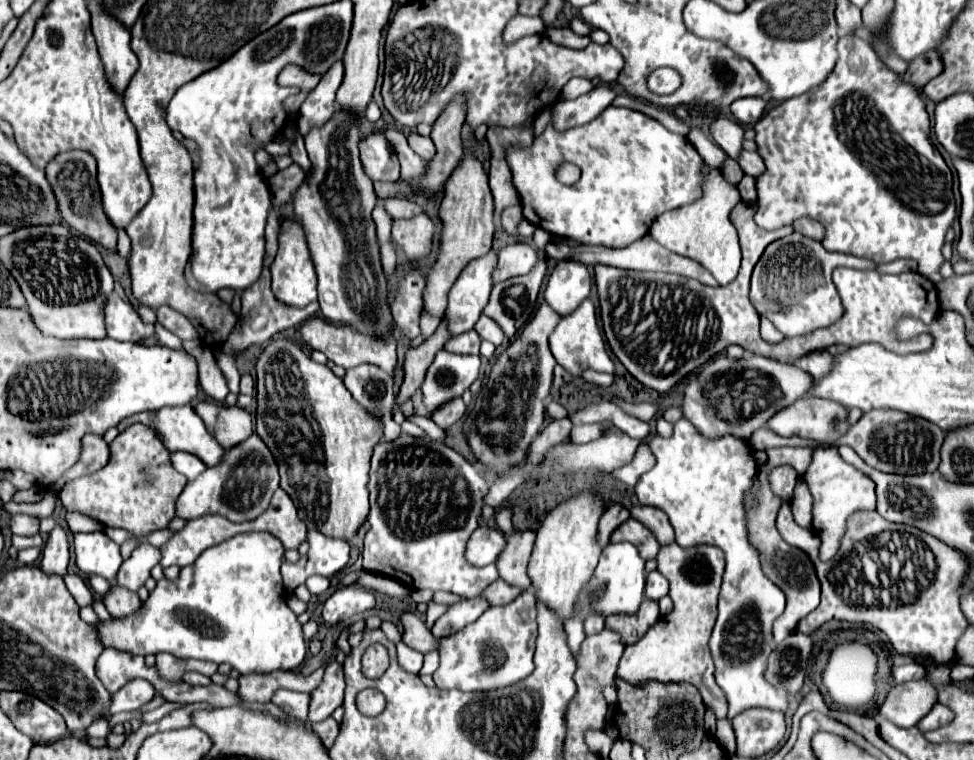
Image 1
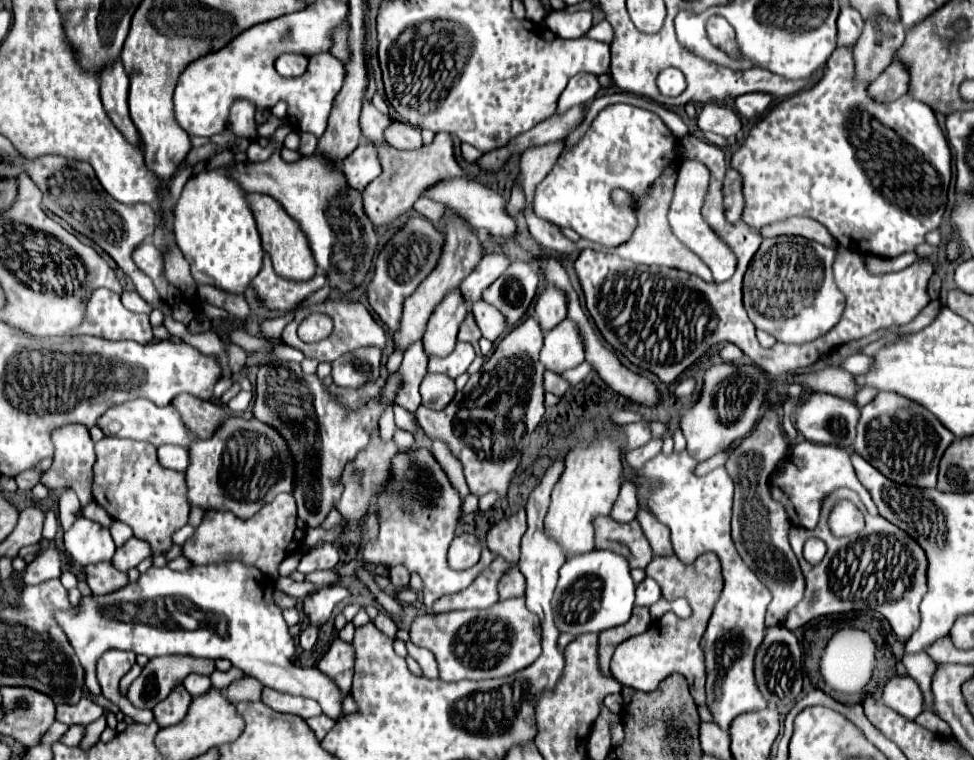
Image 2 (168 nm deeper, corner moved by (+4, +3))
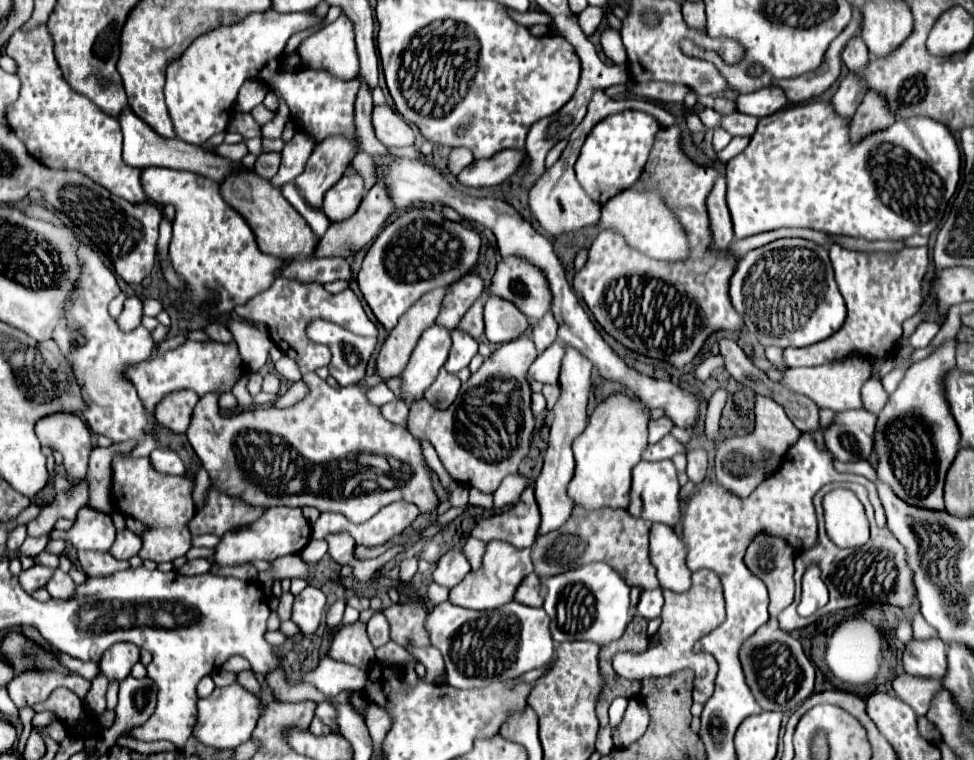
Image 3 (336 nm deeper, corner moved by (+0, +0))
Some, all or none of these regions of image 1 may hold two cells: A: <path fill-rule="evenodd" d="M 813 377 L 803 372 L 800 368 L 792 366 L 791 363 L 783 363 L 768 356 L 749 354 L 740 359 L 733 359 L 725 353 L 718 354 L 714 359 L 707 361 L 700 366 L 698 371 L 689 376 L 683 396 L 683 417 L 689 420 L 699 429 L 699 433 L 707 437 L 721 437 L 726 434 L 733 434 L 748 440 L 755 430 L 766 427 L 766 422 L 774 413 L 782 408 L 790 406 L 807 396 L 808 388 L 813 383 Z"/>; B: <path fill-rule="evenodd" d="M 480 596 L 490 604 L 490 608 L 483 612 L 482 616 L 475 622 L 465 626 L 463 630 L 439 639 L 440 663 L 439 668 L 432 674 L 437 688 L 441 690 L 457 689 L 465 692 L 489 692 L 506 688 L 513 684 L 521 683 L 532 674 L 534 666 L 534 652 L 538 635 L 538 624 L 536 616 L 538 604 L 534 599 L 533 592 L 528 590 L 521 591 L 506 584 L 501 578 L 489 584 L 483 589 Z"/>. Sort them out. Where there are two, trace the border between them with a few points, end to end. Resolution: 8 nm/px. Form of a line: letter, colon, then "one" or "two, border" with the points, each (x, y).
A: one
B: two, border (521, 593), (504, 604), (490, 606)

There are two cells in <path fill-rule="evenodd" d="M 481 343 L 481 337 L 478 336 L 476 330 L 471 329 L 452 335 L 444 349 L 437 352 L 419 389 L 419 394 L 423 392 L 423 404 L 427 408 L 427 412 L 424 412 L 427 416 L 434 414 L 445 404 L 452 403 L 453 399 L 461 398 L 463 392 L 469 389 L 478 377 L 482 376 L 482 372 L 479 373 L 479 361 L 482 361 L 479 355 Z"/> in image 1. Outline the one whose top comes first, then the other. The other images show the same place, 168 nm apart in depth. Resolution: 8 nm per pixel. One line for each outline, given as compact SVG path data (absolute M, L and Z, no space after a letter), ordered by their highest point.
M471 329L458 335L452 335L445 344L444 350L453 354L462 355L479 355L481 337L478 336L476 330Z
M441 349L427 369L419 389L423 392L423 404L427 416L440 410L453 399L461 398L471 384L482 376L479 373L480 355L462 355Z

